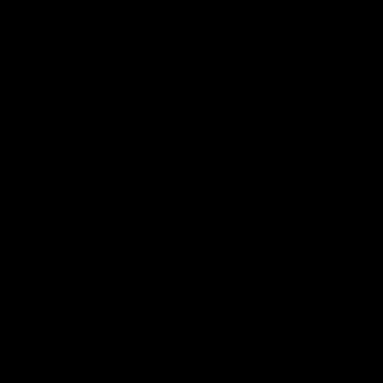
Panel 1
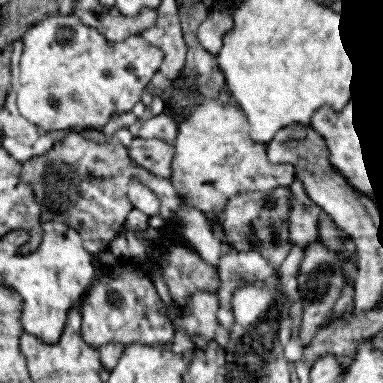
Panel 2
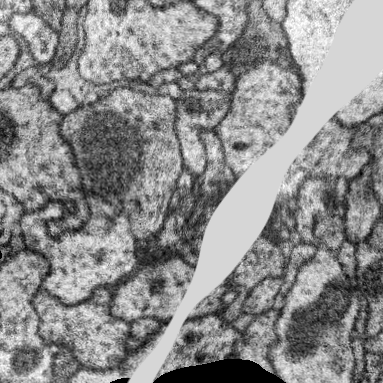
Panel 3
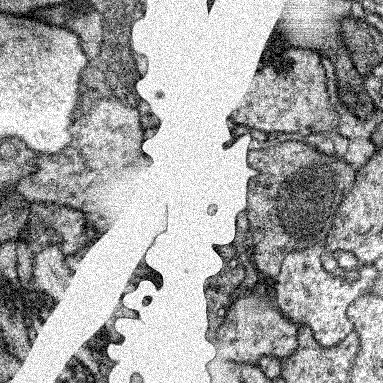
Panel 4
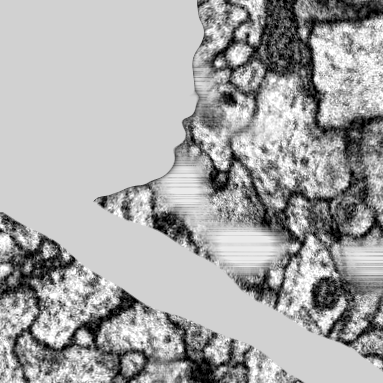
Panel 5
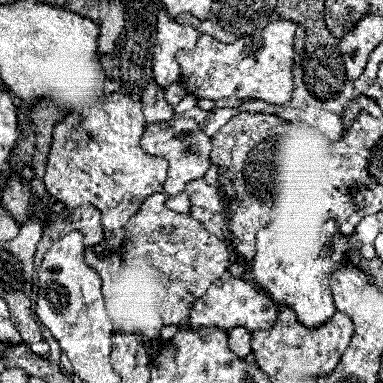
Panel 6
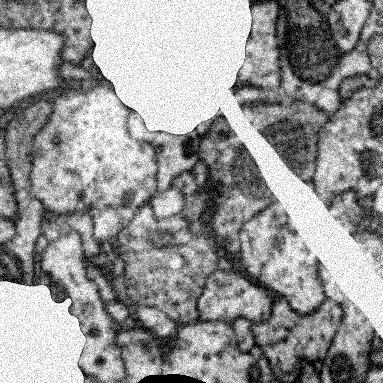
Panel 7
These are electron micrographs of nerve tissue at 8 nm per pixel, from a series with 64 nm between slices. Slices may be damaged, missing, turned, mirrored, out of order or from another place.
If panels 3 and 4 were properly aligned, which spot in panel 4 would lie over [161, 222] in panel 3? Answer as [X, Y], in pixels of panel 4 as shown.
[256, 263]

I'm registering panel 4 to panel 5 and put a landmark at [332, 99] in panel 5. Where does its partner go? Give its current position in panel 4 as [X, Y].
[52, 113]

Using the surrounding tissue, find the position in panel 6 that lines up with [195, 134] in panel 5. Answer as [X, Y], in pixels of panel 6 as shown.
[207, 163]

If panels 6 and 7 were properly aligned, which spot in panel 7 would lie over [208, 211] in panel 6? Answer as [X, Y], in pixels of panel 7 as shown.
[194, 212]

